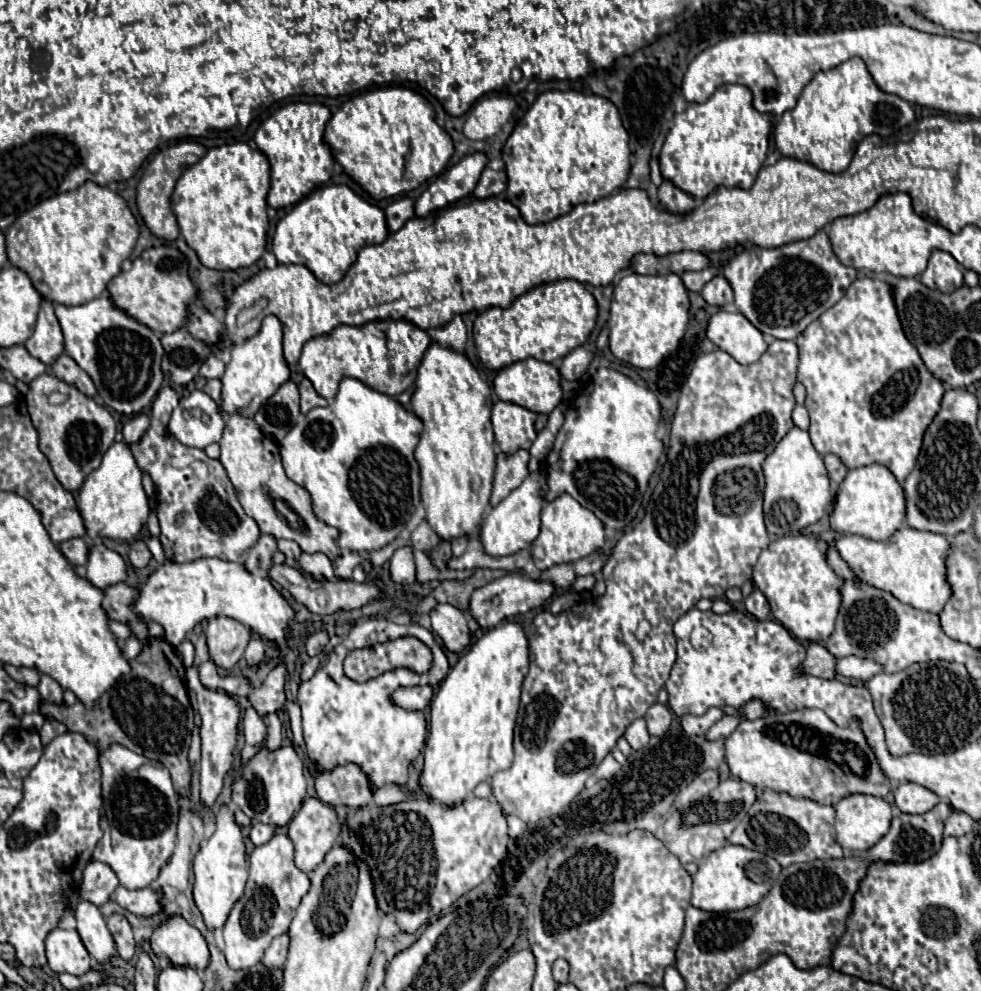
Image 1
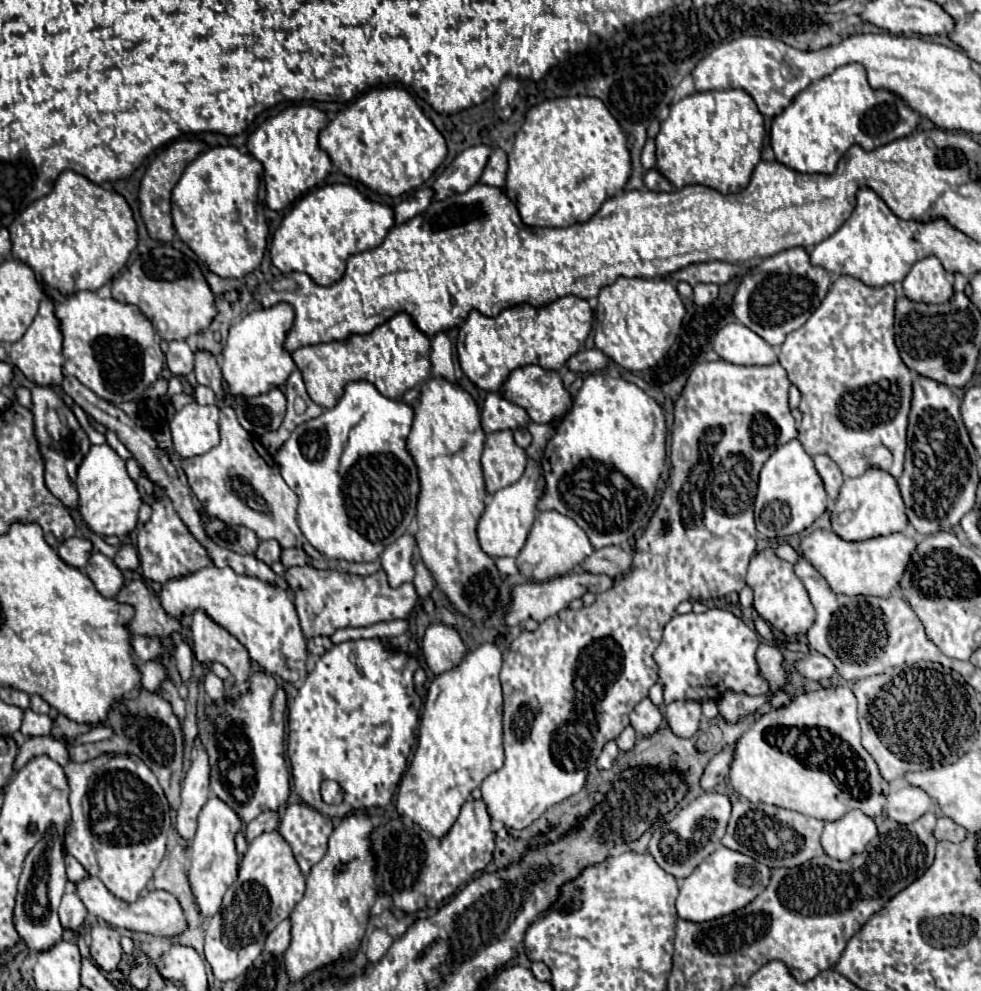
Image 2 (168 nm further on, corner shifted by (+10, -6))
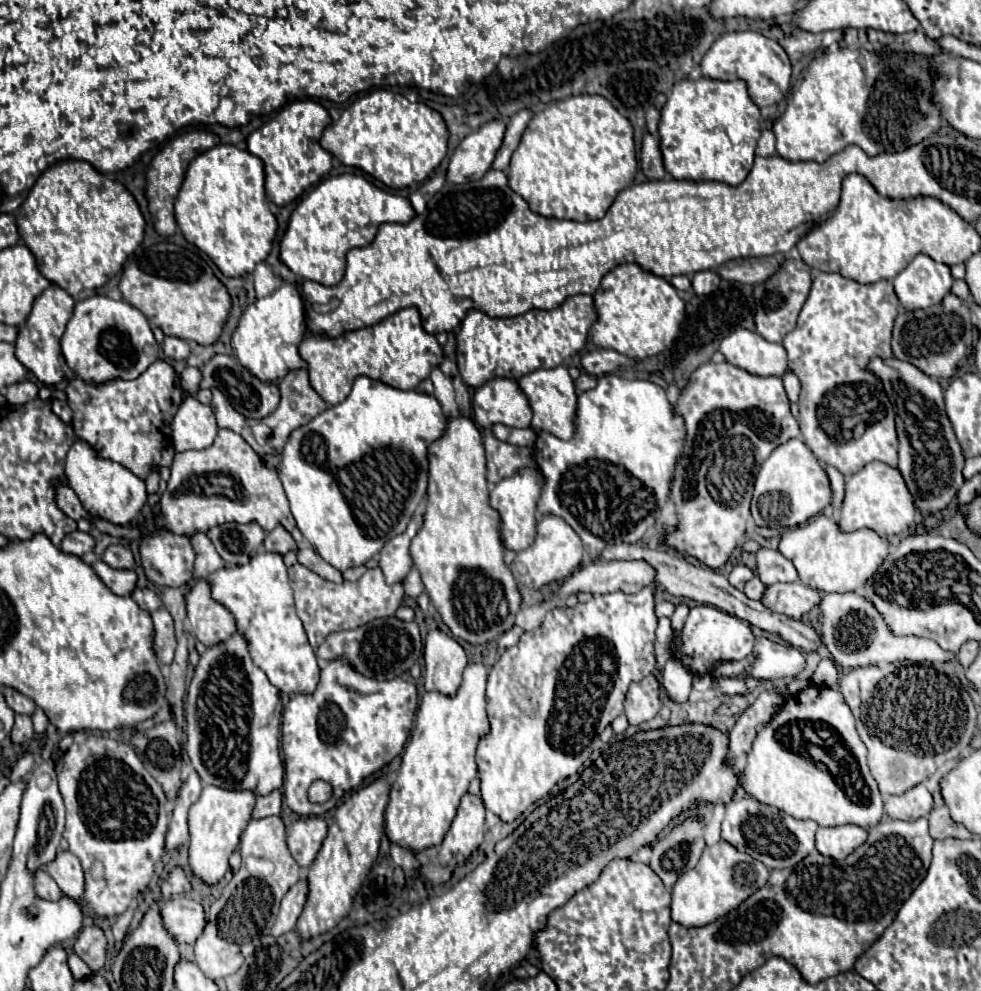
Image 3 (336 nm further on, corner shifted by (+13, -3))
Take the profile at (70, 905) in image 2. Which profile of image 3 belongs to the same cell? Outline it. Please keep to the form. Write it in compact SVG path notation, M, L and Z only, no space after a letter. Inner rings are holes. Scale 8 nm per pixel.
M35 870L33 878L35 878L35 894L39 894L39 898L59 900L63 896L63 892L59 890L57 882L45 870Z

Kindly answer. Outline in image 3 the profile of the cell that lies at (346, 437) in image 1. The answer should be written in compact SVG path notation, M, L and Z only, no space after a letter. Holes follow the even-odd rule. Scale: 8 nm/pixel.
M359 376L343 402L329 406L309 424L291 432L277 472L287 492L297 528L323 560L341 572L361 566L371 560L385 542L407 528L413 512L427 496L429 444L439 440L445 428L447 418L441 404L431 394L399 390L385 382Z

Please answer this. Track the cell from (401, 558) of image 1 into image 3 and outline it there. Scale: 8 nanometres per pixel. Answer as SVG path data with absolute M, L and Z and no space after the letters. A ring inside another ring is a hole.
M413 516L407 530L399 534L397 538L393 538L391 542L387 542L387 546L383 546L383 550L379 552L379 568L383 570L389 584L401 582L409 574L413 566L411 556L409 556L409 544L413 536L419 532L421 524L423 524L423 518Z

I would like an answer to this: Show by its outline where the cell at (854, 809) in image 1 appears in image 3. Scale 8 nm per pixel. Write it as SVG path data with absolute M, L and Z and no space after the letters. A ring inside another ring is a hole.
M851 824L835 828L817 828L815 834L817 850L833 860L845 860L865 840L867 840L867 830Z

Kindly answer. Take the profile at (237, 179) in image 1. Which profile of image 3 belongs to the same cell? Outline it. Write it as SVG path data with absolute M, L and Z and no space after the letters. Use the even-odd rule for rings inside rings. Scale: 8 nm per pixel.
M231 144L203 152L187 168L175 200L175 218L185 240L203 250L225 276L251 274L269 256L277 234L277 220L265 196L263 162Z

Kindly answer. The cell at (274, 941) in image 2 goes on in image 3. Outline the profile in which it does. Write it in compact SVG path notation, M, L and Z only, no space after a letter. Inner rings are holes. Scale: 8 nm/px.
M299 880L281 900L281 910L275 920L275 926L271 928L273 936L281 936L295 928L299 914L303 912L303 902L307 900L307 880Z

